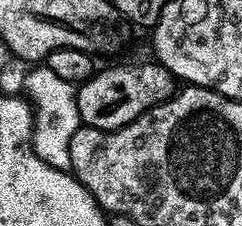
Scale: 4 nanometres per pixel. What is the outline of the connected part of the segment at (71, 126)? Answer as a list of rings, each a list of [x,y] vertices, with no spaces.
[[[45,64],[37,65],[24,78],[23,97],[32,107],[32,151],[46,164],[59,170],[71,171],[70,136],[82,125],[78,116],[76,86],[62,80]]]

